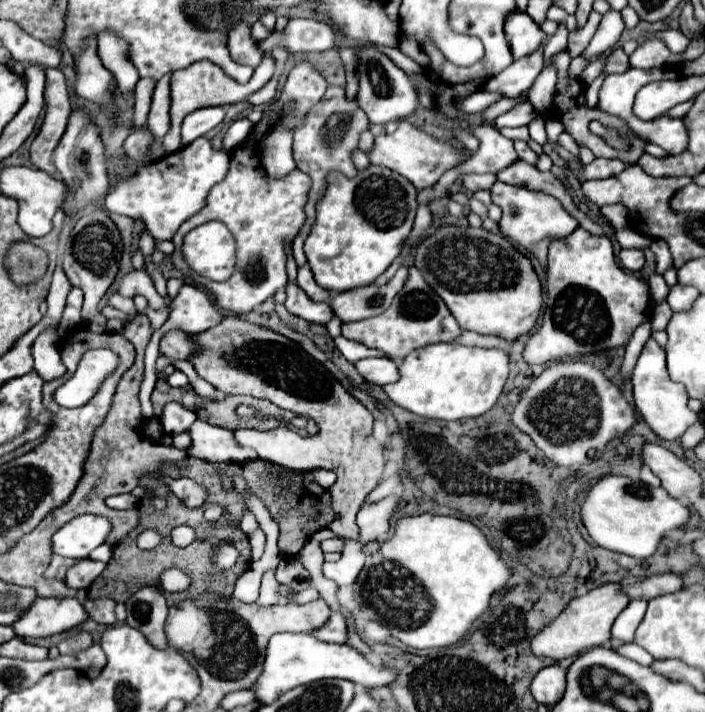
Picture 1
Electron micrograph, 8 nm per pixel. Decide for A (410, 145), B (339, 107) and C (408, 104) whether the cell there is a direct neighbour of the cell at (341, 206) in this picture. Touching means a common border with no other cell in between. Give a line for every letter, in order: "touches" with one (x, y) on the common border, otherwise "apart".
A: touches (397, 172)
B: touches (316, 202)
C: apart

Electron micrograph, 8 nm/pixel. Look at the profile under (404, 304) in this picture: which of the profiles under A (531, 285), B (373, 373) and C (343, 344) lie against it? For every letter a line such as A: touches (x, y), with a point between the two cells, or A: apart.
A: touches (438, 295)
B: touches (391, 358)
C: touches (363, 344)

